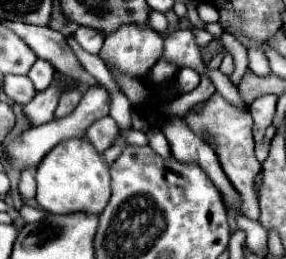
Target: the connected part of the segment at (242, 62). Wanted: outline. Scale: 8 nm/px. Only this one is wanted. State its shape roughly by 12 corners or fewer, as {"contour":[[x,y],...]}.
{"contour":[[222,35],[226,51],[234,57],[236,71],[228,76],[238,85],[248,69],[248,51],[232,35]]}

